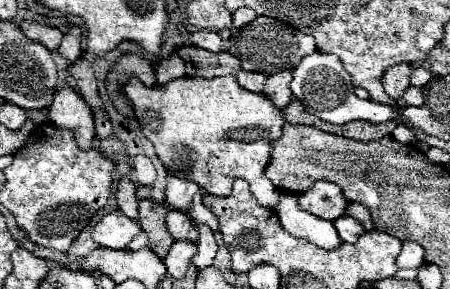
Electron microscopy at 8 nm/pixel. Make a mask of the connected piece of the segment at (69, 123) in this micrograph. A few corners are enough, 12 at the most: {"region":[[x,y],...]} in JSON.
{"region":[[72,87],[54,93],[48,119],[88,149],[92,109]]}

